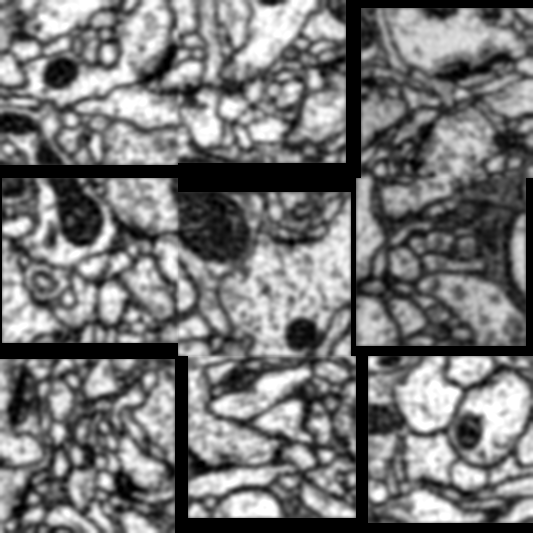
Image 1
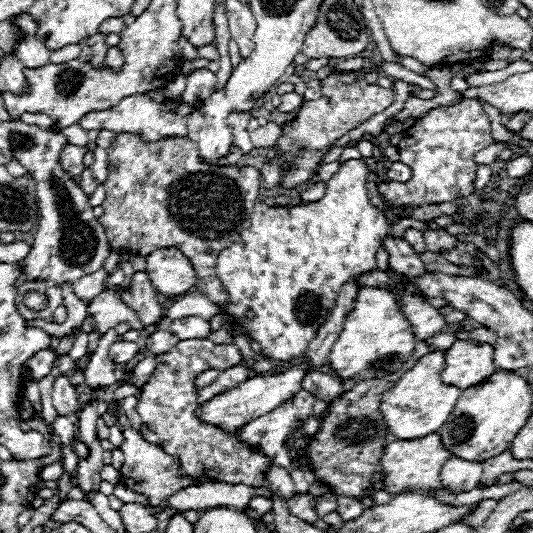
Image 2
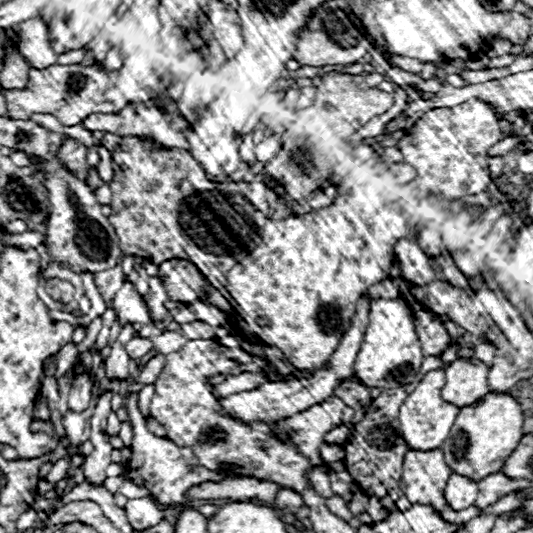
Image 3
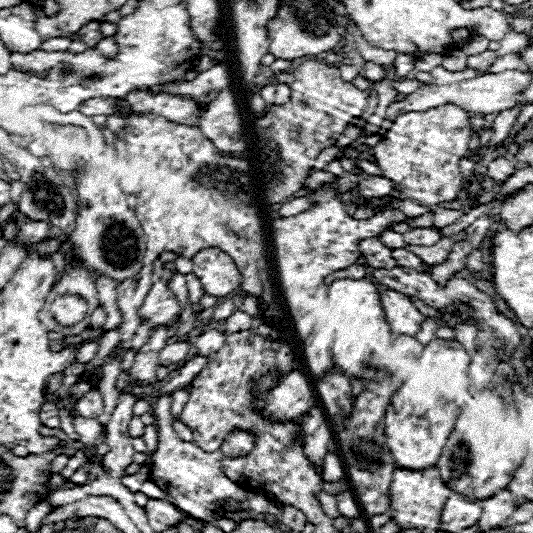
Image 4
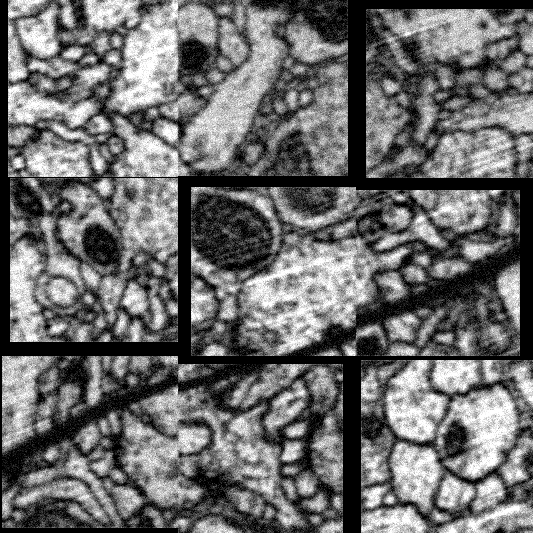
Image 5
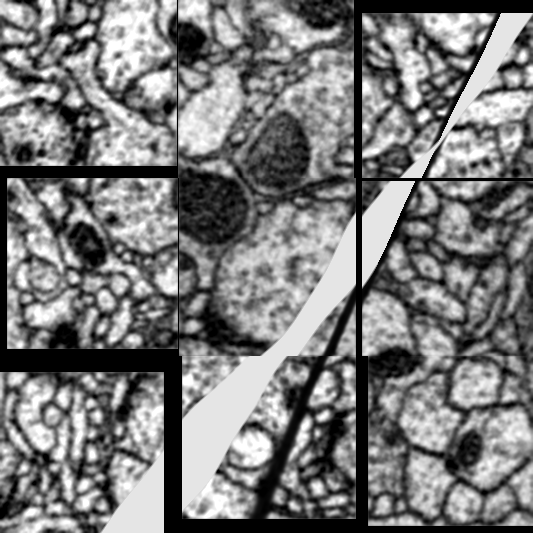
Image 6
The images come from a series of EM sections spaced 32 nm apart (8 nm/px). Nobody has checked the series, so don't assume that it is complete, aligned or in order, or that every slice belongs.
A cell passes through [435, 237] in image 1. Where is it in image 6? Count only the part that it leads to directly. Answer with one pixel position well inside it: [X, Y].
[456, 230]

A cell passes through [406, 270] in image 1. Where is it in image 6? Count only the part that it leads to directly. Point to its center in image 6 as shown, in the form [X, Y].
[399, 261]

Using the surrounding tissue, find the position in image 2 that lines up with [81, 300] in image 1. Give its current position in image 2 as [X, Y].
[72, 316]

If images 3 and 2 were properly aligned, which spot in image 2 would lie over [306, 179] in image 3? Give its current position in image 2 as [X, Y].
[300, 171]

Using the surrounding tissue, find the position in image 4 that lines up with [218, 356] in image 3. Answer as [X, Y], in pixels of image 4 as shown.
[253, 349]

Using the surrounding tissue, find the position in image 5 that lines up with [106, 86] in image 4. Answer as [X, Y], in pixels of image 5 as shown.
[112, 103]

